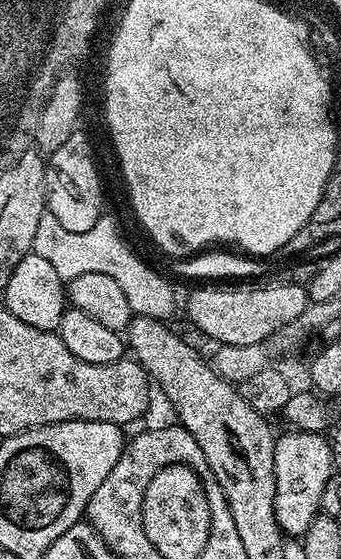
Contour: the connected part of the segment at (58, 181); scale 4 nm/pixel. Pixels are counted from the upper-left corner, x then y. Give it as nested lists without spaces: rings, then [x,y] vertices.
[[[75,129],[72,137],[68,137],[68,141],[46,159],[46,209],[71,233],[91,229],[104,214],[102,179],[94,164],[94,151],[82,129]]]

